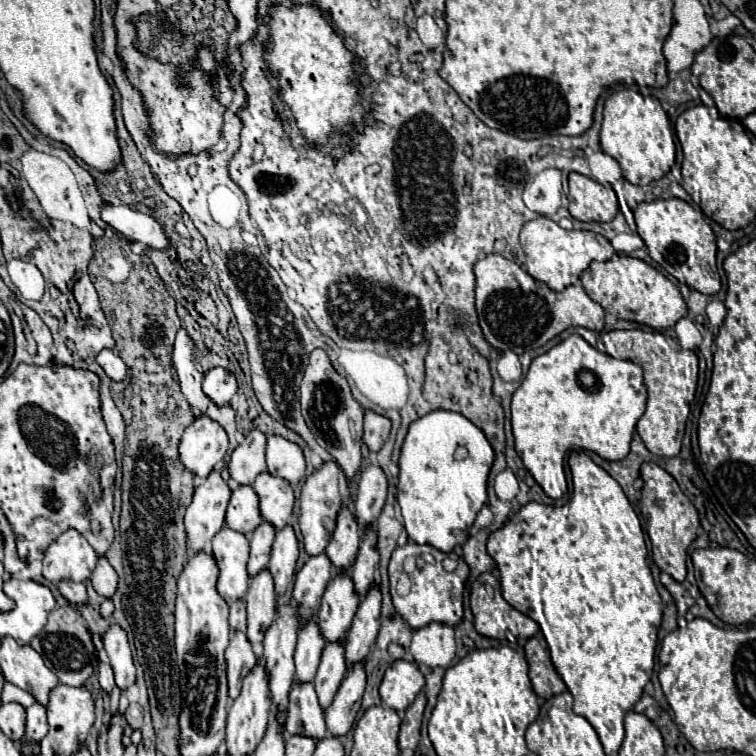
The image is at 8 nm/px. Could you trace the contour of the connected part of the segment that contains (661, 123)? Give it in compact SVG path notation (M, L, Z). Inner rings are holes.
M621 89L605 101L601 149L619 161L621 171L633 185L649 185L661 179L675 165L675 141L667 113L659 99L645 97L639 91Z

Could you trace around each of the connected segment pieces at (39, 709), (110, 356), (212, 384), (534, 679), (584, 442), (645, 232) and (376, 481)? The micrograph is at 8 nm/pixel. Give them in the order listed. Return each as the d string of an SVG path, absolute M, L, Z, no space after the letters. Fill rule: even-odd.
M43 705L27 707L27 731L25 735L33 741L41 741L47 735L47 715Z
M103 349L97 355L97 363L105 369L105 373L113 379L113 381L123 381L127 375L127 367L121 361L121 357L117 353L113 353L111 349Z
M223 367L209 369L203 379L203 391L217 403L217 405L227 405L231 403L233 393L237 391L237 383L231 371Z
M541 633L533 635L525 645L525 657L529 661L529 679L533 685L533 691L541 699L551 699L563 691L567 691L563 679L557 675L551 657L549 647L545 643L545 637Z
M571 335L547 353L535 357L525 375L525 381L513 393L511 401L511 425L515 435L515 449L523 459L527 471L543 487L543 491L559 499L567 493L565 483L565 453L569 449L589 449L607 461L619 461L629 453L631 437L637 421L645 413L647 389L643 383L643 371L633 361L613 359L591 347L581 335Z
M657 199L651 203L641 203L633 213L637 233L645 241L653 261L657 261L669 275L699 293L717 295L721 291L721 277L715 265L715 233L701 213L697 213L683 199Z
M367 465L357 477L355 517L367 527L377 521L387 497L387 477L379 465Z

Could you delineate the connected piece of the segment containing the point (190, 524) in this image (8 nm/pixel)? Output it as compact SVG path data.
M211 471L199 487L195 487L193 503L185 513L185 529L191 551L203 551L219 529L225 527L225 509L231 489L219 471Z

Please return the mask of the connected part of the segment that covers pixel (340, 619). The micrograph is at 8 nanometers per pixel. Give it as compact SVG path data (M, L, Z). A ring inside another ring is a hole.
M351 573L333 575L319 609L319 627L325 641L337 641L347 635L359 601L355 597L355 585L351 585Z

